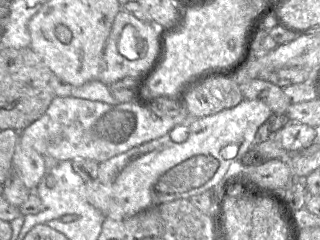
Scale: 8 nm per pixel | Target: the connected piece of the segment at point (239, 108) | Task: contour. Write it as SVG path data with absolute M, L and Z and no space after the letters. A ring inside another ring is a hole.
M242 100L237 106L202 118L190 117L190 134L183 143L170 141L132 160L111 184L85 182L84 198L105 217L121 219L153 206L215 189L227 179L255 144L258 128L273 114L261 101Z

